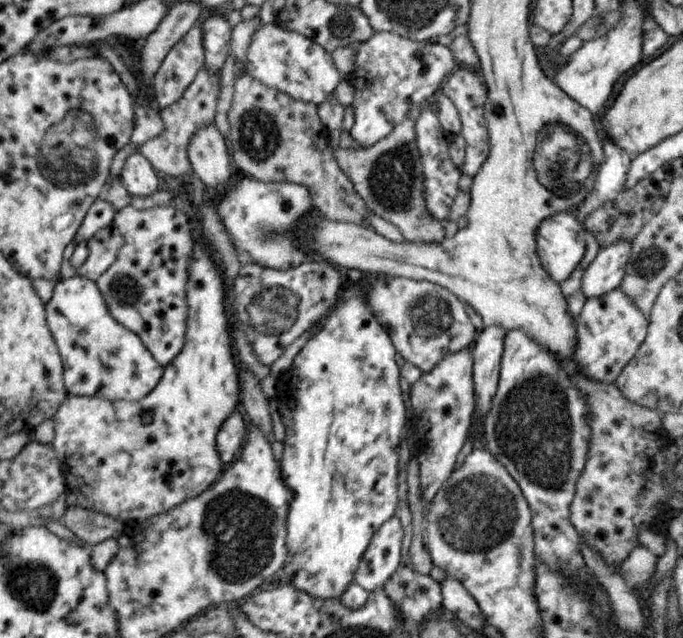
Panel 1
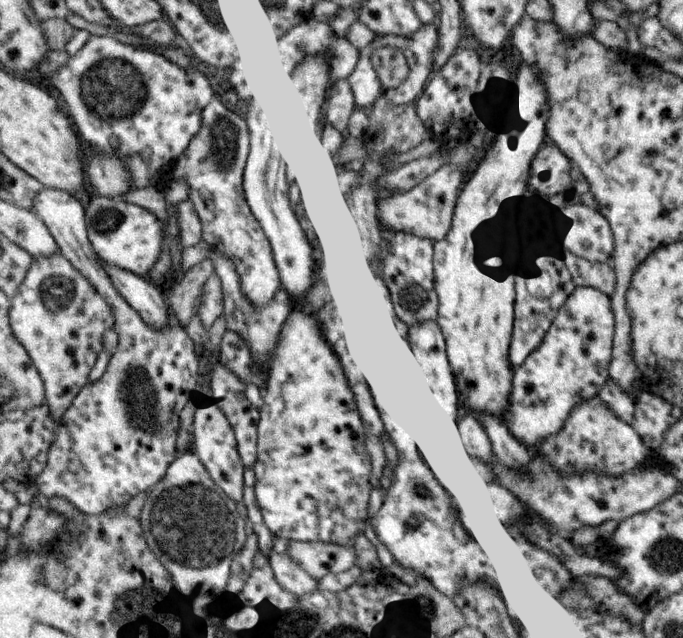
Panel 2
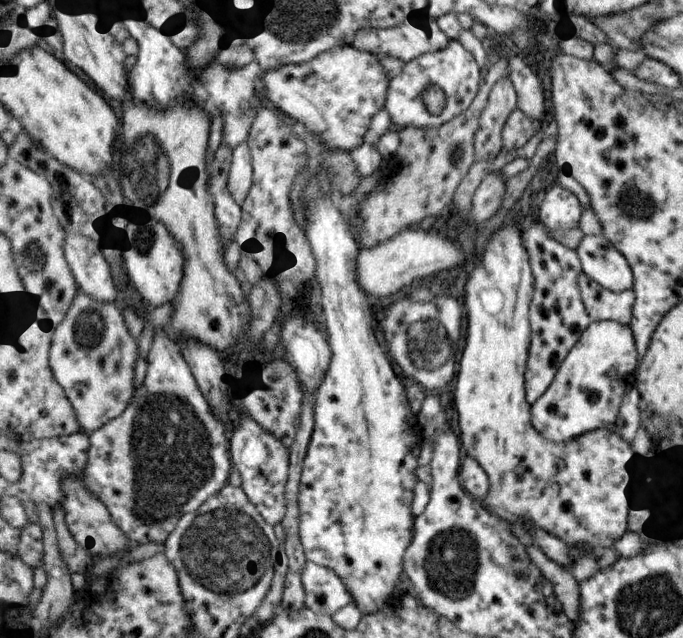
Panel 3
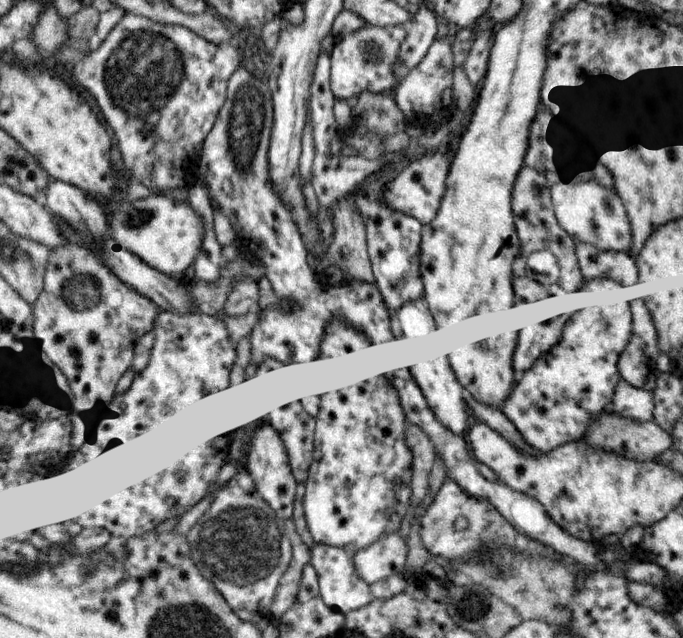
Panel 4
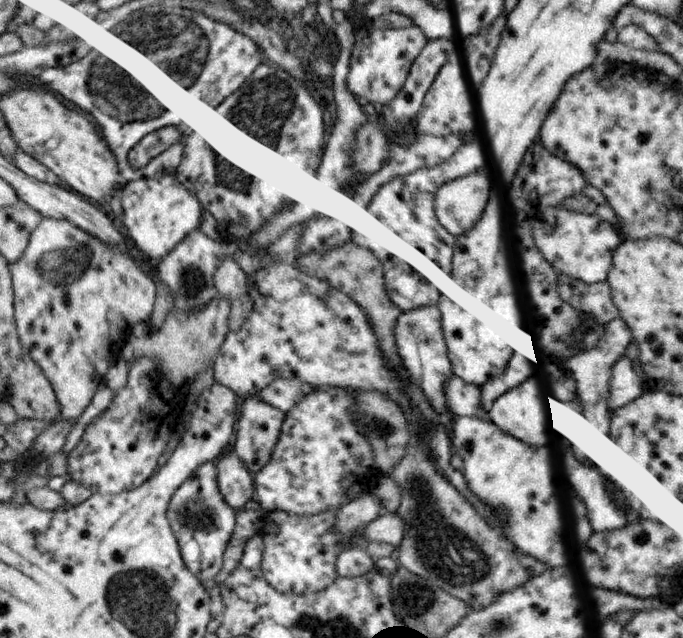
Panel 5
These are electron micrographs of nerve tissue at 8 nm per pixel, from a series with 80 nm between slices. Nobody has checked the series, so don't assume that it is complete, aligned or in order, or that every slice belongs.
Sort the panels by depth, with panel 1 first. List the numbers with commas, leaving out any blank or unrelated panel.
1, 3, 2, 4, 5

